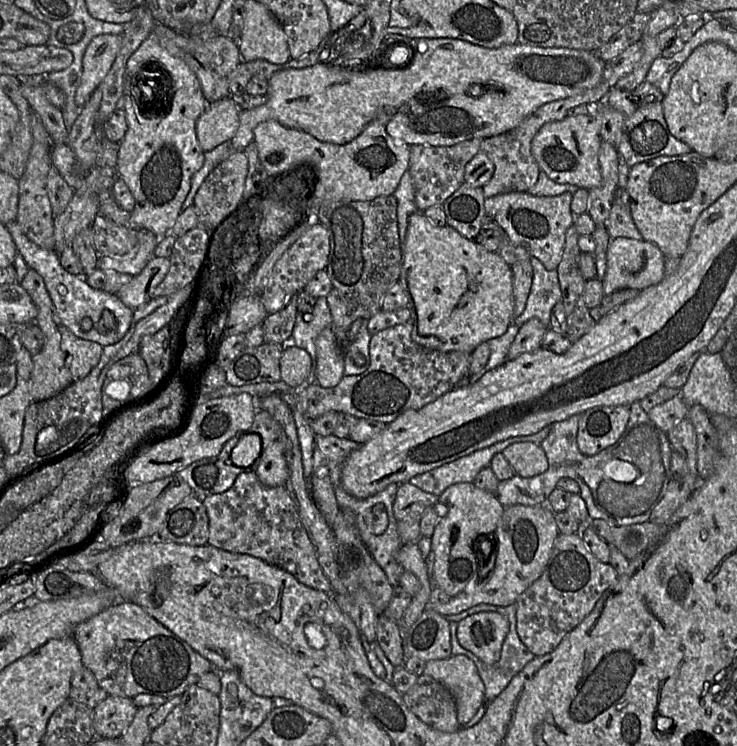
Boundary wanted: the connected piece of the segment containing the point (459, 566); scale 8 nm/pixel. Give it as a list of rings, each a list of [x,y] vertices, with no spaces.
[[[462,482],[449,486],[438,496],[438,503],[443,505],[444,516],[439,518],[433,535],[430,538],[431,551],[434,555],[434,585],[441,588],[450,597],[455,597],[486,578],[484,574],[487,572],[487,566],[483,567],[483,565],[485,557],[488,554],[487,548],[489,549],[490,544],[492,545],[493,543],[490,543],[489,541],[485,542],[484,547],[486,548],[483,558],[481,557],[483,547],[482,545],[479,547],[478,542],[481,540],[478,537],[483,534],[495,534],[505,507],[499,502],[495,494],[478,488],[473,484],[473,482]]]

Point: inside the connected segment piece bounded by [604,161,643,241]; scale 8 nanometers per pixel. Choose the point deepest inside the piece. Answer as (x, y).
(620, 223)

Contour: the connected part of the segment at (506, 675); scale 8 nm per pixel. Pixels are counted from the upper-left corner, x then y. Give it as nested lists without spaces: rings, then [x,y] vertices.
[[[515,603],[510,606],[478,604],[472,608],[462,611],[461,613],[450,615],[450,616],[444,616],[448,619],[448,621],[458,623],[461,620],[473,614],[477,614],[481,612],[497,612],[502,616],[504,616],[509,622],[509,632],[503,642],[500,659],[495,664],[488,665],[484,662],[479,662],[479,660],[476,658],[473,659],[468,655],[466,656],[467,658],[469,658],[475,663],[479,676],[481,677],[484,683],[485,703],[481,706],[481,709],[476,714],[476,716],[473,717],[469,722],[467,722],[463,726],[463,728],[467,728],[478,723],[486,712],[486,706],[490,702],[492,702],[508,686],[508,684],[510,683],[510,681],[515,675],[517,675],[530,661],[532,661],[535,658],[535,655],[521,642],[518,636],[517,630],[516,630],[516,611],[517,611],[517,607]]]

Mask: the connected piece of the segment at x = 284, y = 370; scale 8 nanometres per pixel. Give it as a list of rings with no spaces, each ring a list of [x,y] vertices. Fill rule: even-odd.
[[[287,347],[280,358],[281,380],[292,388],[302,388],[312,367],[309,353],[299,347]]]

